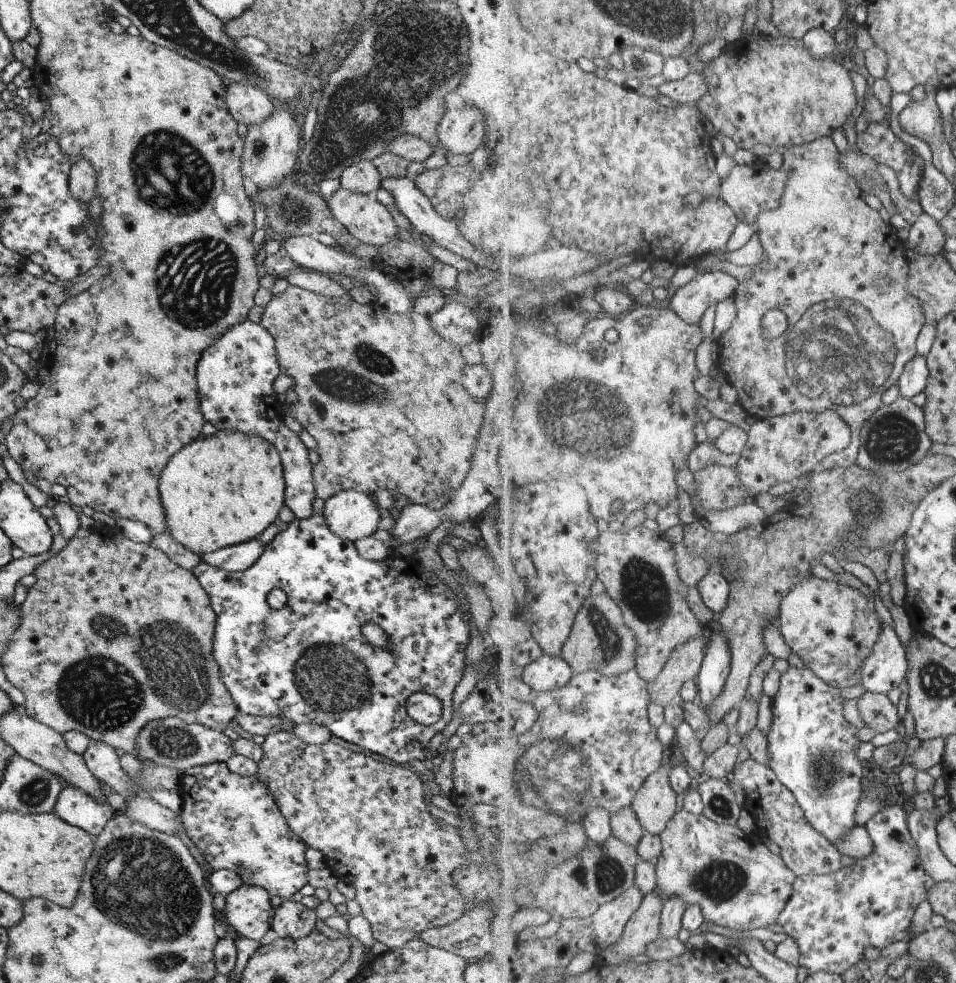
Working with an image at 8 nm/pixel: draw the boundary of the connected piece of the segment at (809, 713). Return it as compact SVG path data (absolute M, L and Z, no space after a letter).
M789 667L780 680L779 692L771 700L772 724L767 735L769 766L793 792L808 821L833 844L857 826L856 810L865 787L864 766L857 756L859 728L845 718L845 698L837 687L819 678L811 668Z

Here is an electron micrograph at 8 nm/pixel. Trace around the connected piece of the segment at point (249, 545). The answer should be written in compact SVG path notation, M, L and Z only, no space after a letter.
M252 538L247 542L240 542L212 553L200 555L200 560L212 567L222 568L227 572L242 571L251 566L263 552L264 546L259 538Z

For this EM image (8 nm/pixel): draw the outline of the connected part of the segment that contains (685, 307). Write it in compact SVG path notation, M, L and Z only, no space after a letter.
M711 270L697 273L691 281L669 294L669 306L692 325L703 320L703 314L720 302L733 297L740 283L725 272Z

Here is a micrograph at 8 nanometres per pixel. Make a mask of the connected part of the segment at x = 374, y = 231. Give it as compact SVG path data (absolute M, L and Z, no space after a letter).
M339 186L325 201L332 217L346 228L356 243L371 244L379 248L396 237L398 228L390 215L390 206L377 200L374 195L354 193Z

